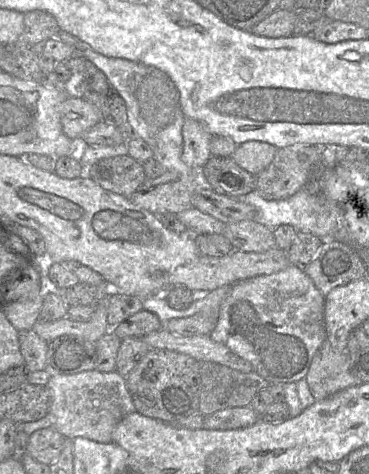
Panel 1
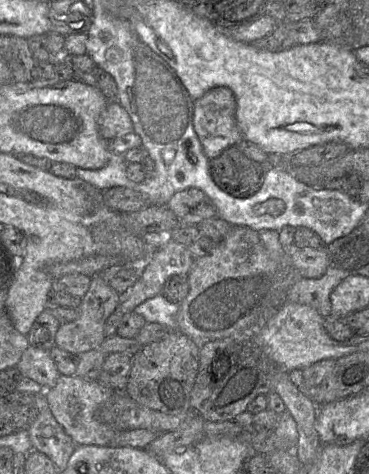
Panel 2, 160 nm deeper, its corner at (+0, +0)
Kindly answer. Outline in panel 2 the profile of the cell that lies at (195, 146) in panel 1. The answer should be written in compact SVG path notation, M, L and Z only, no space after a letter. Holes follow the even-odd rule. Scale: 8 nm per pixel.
M214 87L193 103L194 129L209 159L243 140L235 118L236 99L231 89Z

